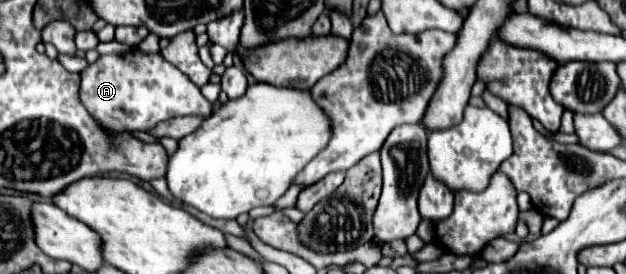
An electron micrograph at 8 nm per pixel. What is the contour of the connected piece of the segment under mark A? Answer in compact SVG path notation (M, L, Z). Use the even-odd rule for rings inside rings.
M132 50L126 54L102 56L98 62L88 64L80 76L82 76L82 86L80 86L82 104L110 132L148 130L148 128L154 128L158 122L164 122L176 116L204 116L206 118L214 110L214 106L200 94L200 88L194 82L190 82L186 74L182 74L178 68L166 62L162 54L144 54L140 50Z

